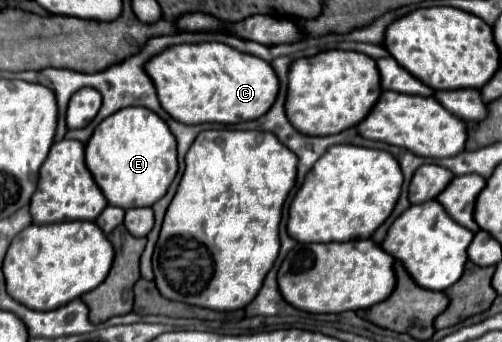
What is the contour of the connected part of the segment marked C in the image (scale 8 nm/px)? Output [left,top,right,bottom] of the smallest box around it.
[145,41,279,125]

